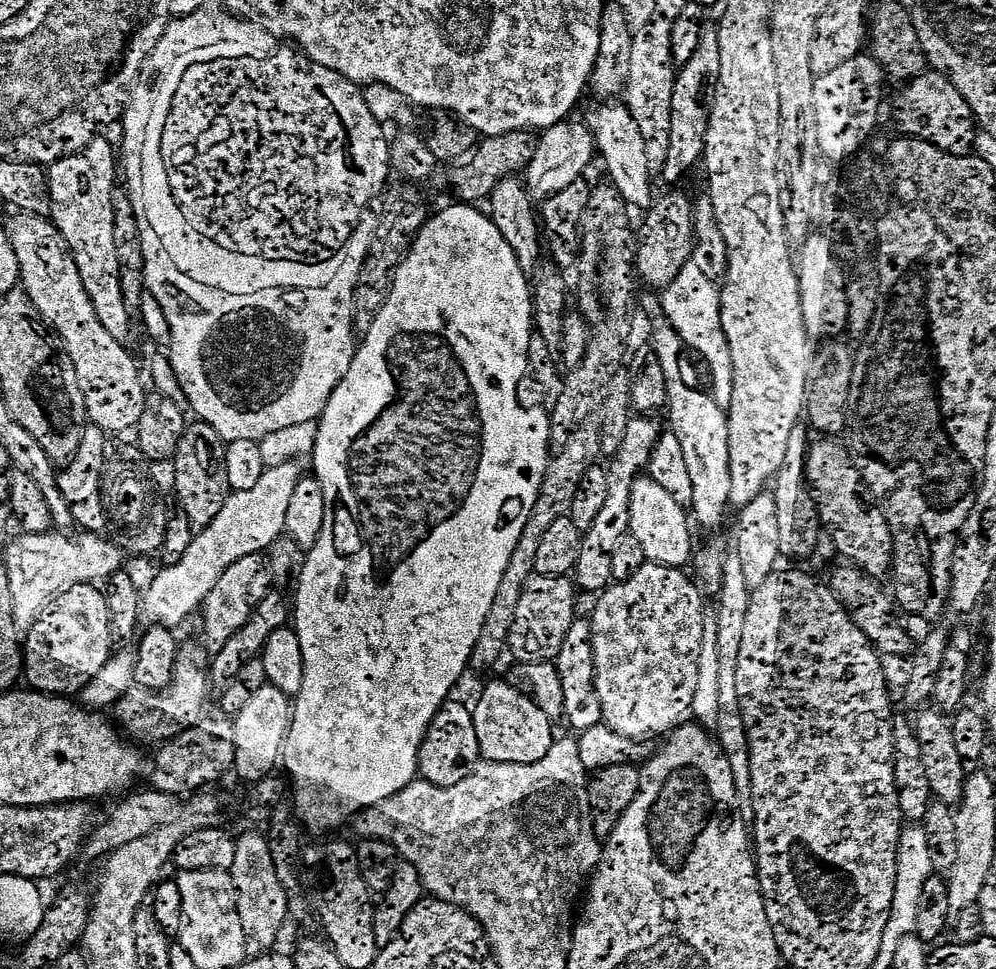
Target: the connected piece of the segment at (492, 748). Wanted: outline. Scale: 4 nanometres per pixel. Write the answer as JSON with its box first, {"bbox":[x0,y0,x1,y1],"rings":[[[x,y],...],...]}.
{"bbox":[472,682,554,764],"rings":[[[507,682],[490,685],[474,704],[472,717],[478,730],[481,757],[489,764],[537,764],[550,754],[554,721],[538,710],[527,692],[520,692]]]}

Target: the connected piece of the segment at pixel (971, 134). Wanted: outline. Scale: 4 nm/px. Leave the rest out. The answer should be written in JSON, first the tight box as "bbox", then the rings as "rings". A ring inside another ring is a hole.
{"bbox":[896,70,978,156],"rings":[[[928,70],[905,88],[908,89],[901,94],[900,109],[896,112],[896,120],[905,137],[930,142],[952,156],[967,156],[973,151],[978,133],[976,115],[970,110],[970,102],[958,94],[948,79],[935,70]]]}

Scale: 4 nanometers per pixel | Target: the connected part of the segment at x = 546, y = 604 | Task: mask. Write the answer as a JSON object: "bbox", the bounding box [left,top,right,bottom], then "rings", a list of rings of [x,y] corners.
{"bbox":[507,575,578,664],"rings":[[[529,575],[514,614],[512,629],[508,632],[507,651],[512,652],[516,664],[551,664],[558,658],[570,628],[578,618],[576,612],[578,589],[567,575]]]}

